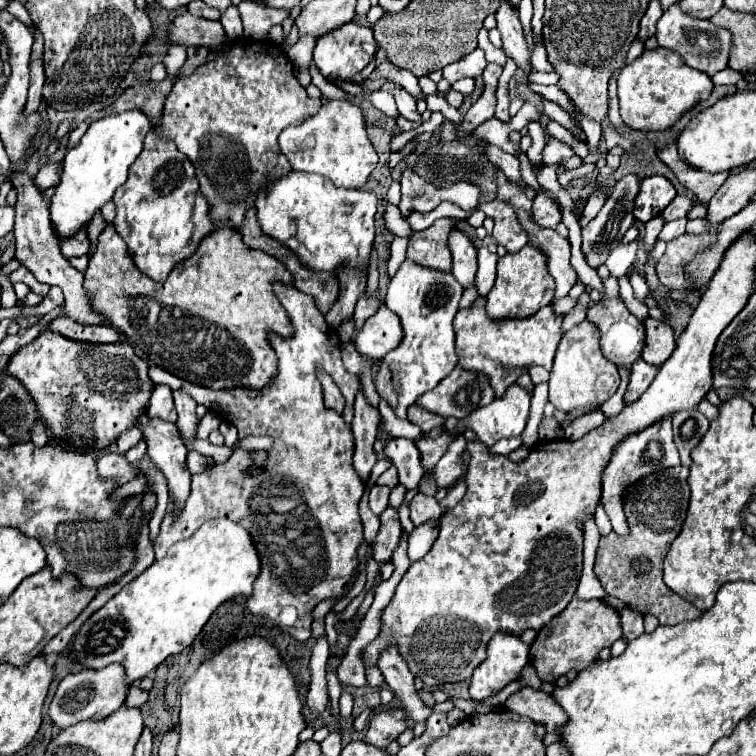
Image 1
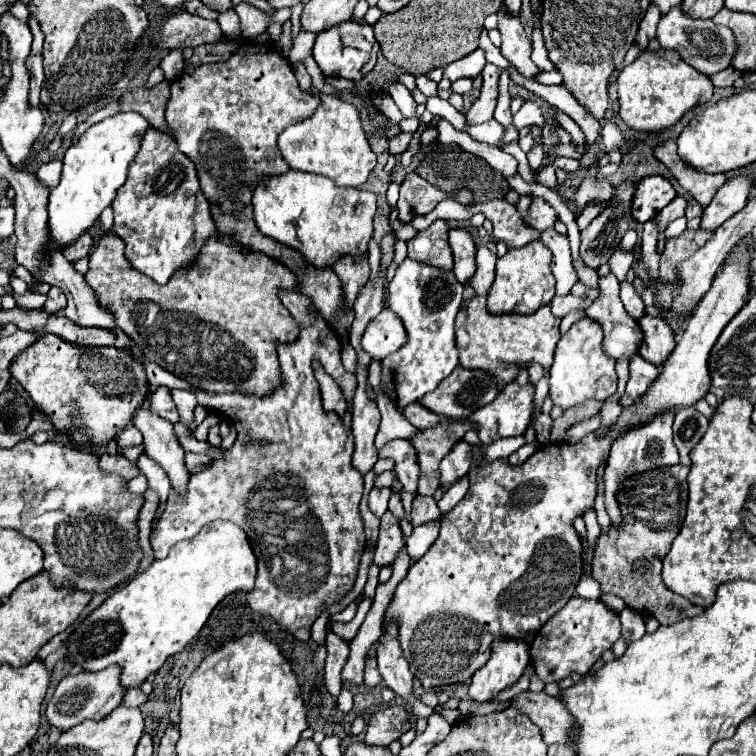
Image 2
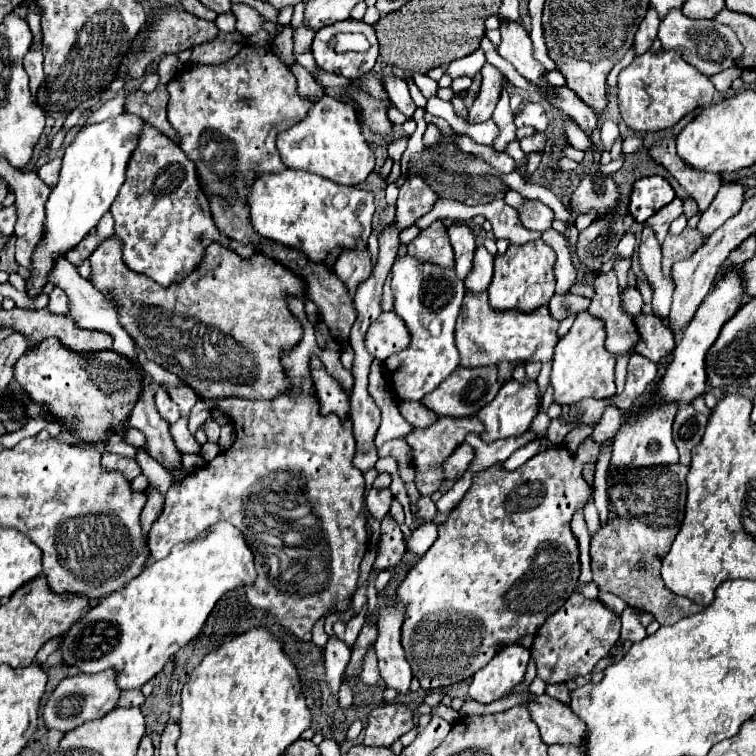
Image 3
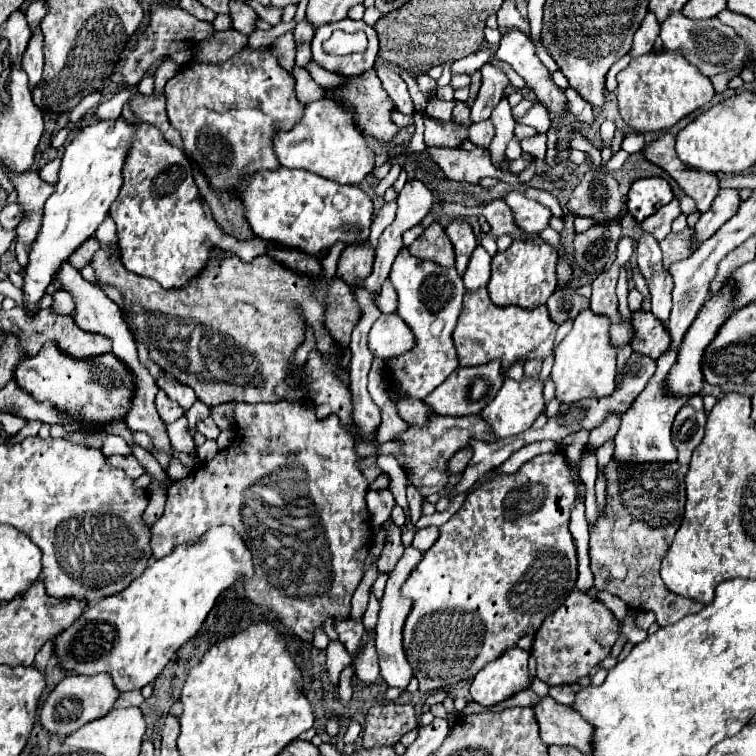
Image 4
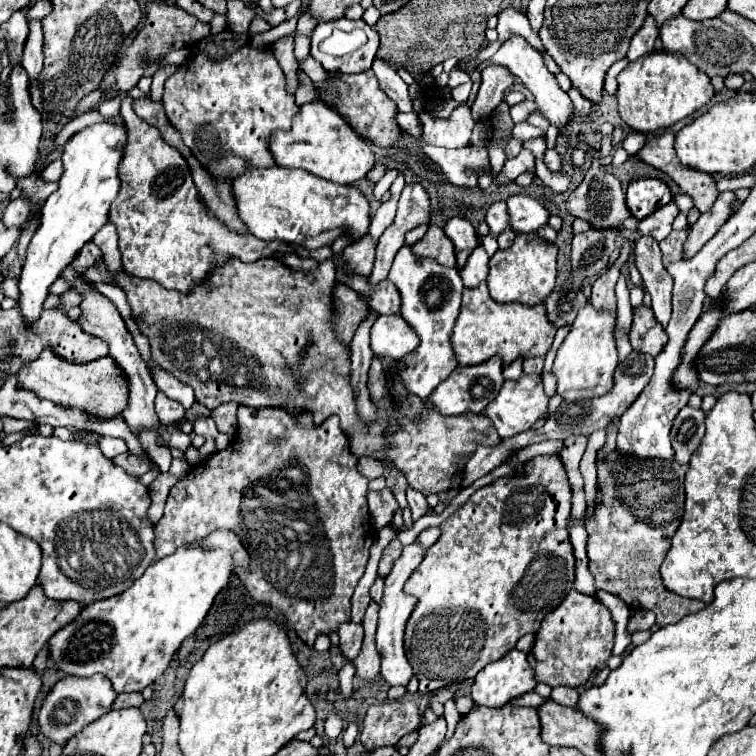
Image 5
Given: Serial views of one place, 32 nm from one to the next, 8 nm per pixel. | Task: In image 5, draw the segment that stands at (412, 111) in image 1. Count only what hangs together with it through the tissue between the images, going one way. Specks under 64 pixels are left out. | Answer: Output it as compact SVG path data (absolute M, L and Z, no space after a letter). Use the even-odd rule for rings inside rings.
M380 58L374 60L372 70L378 78L380 88L386 92L386 96L390 100L396 102L398 110L400 112L410 112L412 110L412 100L410 100L410 94L408 94L408 84L398 76L398 72L388 62L384 62Z

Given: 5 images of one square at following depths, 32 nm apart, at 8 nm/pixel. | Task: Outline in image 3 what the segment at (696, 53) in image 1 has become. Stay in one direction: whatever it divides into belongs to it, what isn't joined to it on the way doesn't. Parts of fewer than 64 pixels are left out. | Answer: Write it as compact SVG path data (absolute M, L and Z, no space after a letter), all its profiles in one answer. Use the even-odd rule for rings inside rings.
M680 10L668 12L668 16L660 22L658 38L662 40L662 46L666 50L680 50L682 58L706 76L718 74L726 68L734 68L744 52L744 46L736 38L732 28L722 26L716 20L692 20L692 18L684 16Z

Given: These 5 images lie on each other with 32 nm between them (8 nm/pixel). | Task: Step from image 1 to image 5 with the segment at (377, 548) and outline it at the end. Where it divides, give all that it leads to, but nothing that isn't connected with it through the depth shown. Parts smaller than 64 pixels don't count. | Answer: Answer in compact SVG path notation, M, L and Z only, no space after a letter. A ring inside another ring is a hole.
M398 540L390 542L390 544L384 548L382 558L380 558L380 566L378 566L378 576L380 576L380 578L386 578L386 576L388 576L388 572L390 572L390 568L392 568L394 560L396 560L400 554L402 554L402 544L400 544Z

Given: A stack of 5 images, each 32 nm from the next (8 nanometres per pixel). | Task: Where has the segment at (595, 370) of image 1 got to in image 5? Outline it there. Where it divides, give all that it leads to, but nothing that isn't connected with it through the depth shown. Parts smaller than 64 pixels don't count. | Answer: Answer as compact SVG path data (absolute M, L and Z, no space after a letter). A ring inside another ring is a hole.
M588 302L578 312L574 324L570 326L566 340L558 348L558 354L556 354L556 360L554 360L554 366L552 366L552 372L558 380L558 394L562 394L564 400L594 398L594 396L602 396L604 392L608 392L608 388L612 386L612 372L616 370L616 364L618 364L618 352L616 352L616 344L614 344L614 336L612 336L614 326L616 326L616 312L596 310L592 306L592 302Z

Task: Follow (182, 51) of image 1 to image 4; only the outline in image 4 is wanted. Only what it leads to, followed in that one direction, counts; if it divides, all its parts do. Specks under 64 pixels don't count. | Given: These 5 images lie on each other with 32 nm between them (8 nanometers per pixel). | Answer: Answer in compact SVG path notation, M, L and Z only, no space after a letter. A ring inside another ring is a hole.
M162 60L162 64L158 66L158 70L154 72L154 94L160 94L164 90L164 84L176 74L180 72L180 64L172 62L172 60Z

